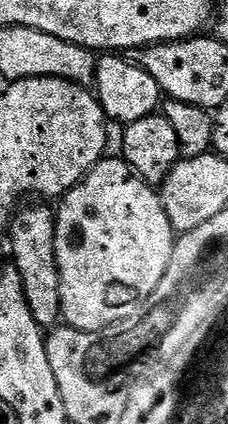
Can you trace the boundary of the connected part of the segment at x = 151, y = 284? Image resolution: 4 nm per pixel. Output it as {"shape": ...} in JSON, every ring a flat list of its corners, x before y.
{"shape":[[122,158,100,160,59,204,60,208,55,209,54,250,62,282,62,320,67,327,97,332,117,324,158,290,158,282,162,282,162,274,166,274,170,266,177,237,172,231,170,218,166,218,159,191,147,184]]}

